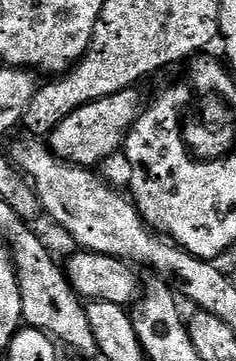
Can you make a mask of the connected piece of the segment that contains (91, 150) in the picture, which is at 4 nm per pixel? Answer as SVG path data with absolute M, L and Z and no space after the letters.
M137 89L120 91L97 99L94 103L83 105L71 113L71 117L63 117L59 125L47 136L47 142L64 163L74 163L77 167L96 168L96 163L109 159L122 150L125 134L133 128L133 122L143 110L141 95Z

